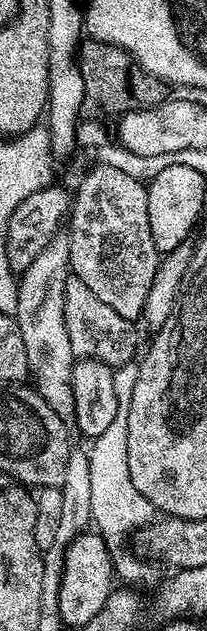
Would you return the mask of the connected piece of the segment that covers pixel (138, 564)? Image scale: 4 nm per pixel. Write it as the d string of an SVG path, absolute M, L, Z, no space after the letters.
M139 362L124 363L113 370L115 396L118 399L117 412L114 421L105 430L102 436L91 440L86 454L90 465L90 513L95 530L108 544L112 552L112 565L114 575L121 584L136 585L132 583L144 583L151 577L152 571L149 564L143 558L131 555L128 551L118 551L119 547L127 541L128 535L136 530L147 528L153 522L154 508L138 489L134 489L134 481L130 481L130 465L126 461L126 417L130 413L130 397L134 393L134 384L138 382L140 372Z

